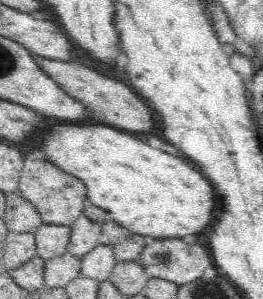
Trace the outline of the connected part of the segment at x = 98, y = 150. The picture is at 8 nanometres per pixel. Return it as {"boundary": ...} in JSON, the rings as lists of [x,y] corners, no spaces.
{"boundary":[[[53,125],[41,137],[37,155],[85,182],[87,199],[132,233],[152,239],[179,239],[201,233],[214,221],[215,189],[199,171],[121,129]]]}

